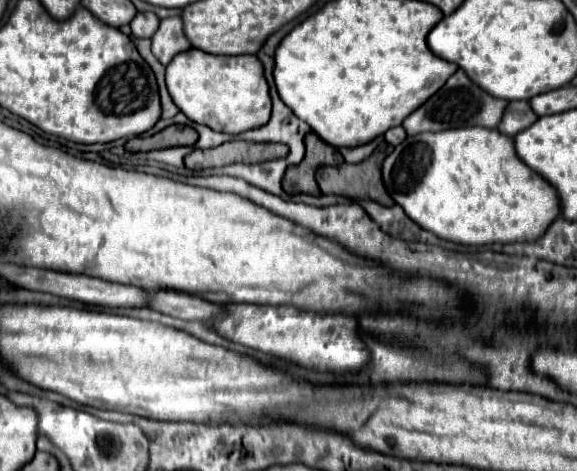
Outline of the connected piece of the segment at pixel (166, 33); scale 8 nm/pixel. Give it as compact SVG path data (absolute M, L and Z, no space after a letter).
M169 17L163 19L155 35L151 37L151 51L159 59L161 65L167 65L177 53L191 49L187 37L183 35L183 23L181 17Z

